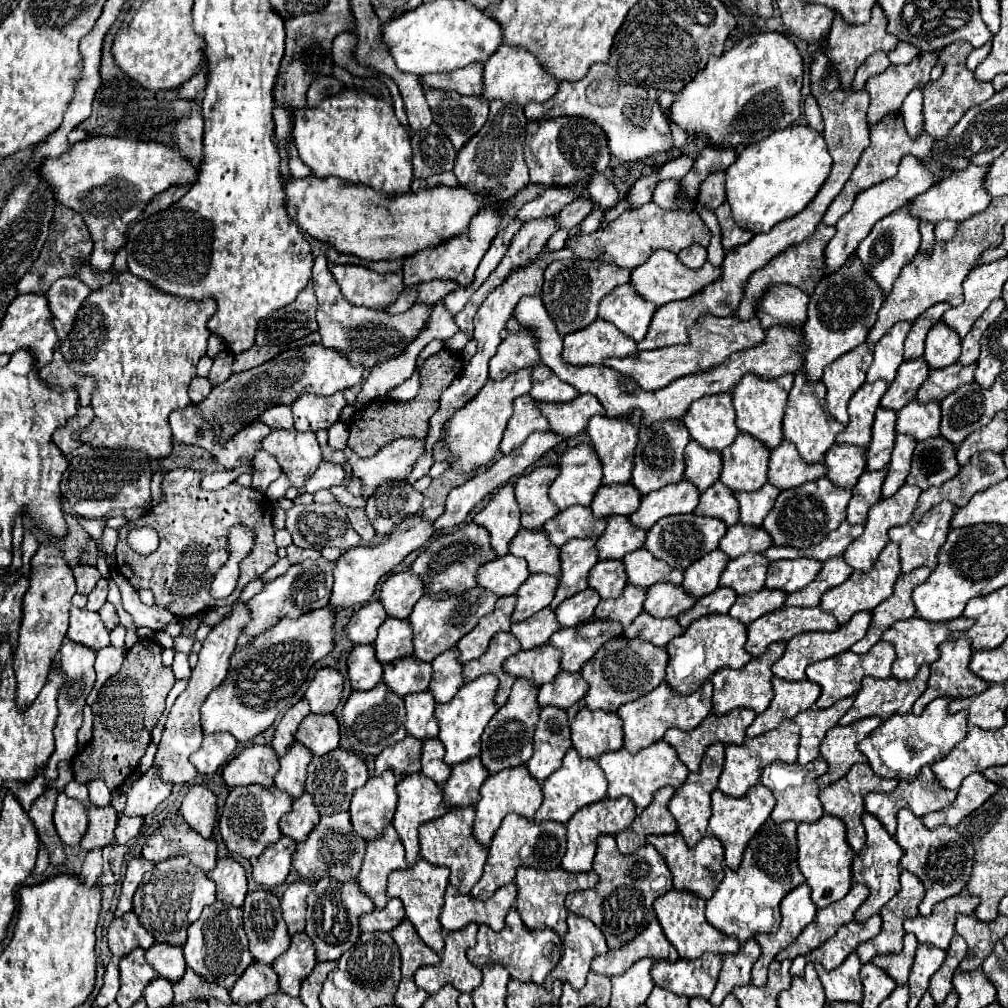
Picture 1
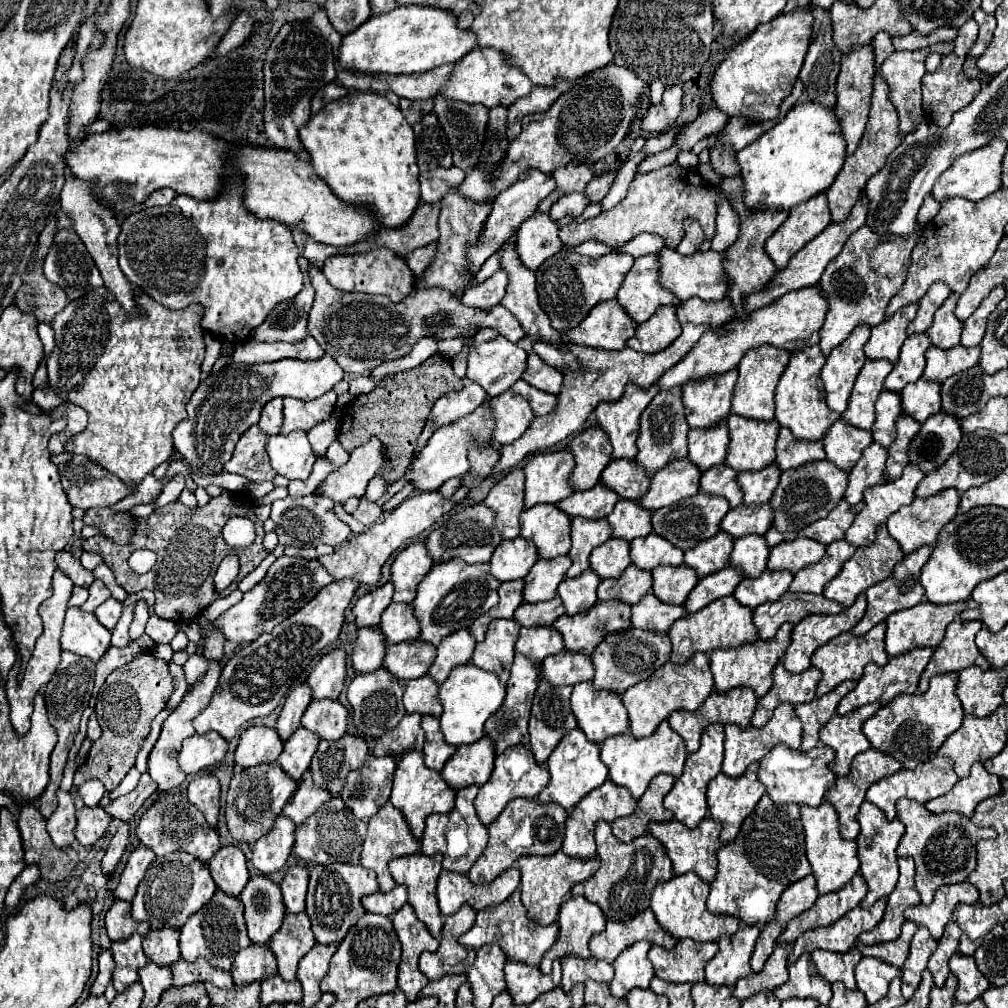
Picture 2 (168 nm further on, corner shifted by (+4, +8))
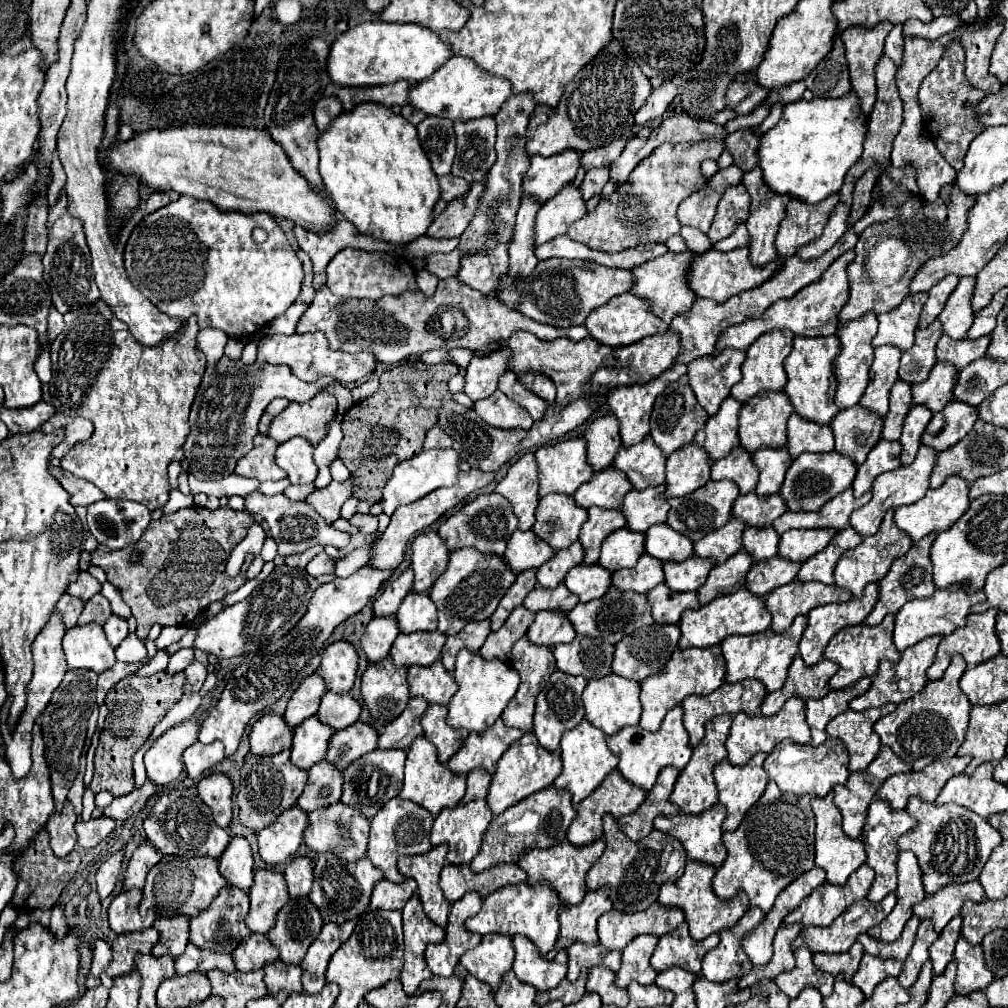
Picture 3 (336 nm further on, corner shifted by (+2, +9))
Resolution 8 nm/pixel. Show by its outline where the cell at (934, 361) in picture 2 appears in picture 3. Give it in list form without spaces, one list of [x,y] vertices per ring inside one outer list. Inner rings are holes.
[[[941,335],[937,343],[937,361],[951,363],[957,371],[961,371],[971,361],[983,357],[987,351],[987,345],[989,345],[989,337],[979,337],[975,341],[971,339],[953,341],[951,337]]]

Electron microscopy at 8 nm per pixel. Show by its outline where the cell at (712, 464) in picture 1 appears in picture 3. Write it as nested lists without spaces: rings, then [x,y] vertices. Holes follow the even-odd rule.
[[[727,397],[721,403],[721,409],[711,415],[701,431],[695,433],[695,445],[699,445],[711,461],[727,457],[739,443],[737,439],[737,415],[741,403]]]

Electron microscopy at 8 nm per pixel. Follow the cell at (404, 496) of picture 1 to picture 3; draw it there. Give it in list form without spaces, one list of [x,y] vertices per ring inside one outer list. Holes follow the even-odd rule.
[[[355,513],[355,515],[349,519],[349,523],[355,525],[355,527],[359,527],[359,529],[361,529],[363,533],[367,533],[367,535],[377,531],[377,517],[371,515],[371,513],[365,513],[365,515]]]

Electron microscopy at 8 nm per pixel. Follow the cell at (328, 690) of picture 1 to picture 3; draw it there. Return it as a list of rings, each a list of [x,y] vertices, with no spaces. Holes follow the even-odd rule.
[[[337,641],[331,643],[321,659],[317,675],[325,679],[327,691],[349,693],[357,673],[357,653],[351,643]]]

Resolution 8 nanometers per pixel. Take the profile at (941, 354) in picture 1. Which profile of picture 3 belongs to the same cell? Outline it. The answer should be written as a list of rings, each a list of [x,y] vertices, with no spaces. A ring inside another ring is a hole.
[[[959,279],[959,285],[949,295],[945,309],[939,313],[941,331],[951,339],[959,341],[965,339],[971,323],[973,323],[973,309],[971,309],[971,293],[973,293],[973,279]]]

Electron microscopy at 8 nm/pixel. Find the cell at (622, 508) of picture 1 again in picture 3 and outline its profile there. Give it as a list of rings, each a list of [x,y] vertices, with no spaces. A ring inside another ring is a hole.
[[[649,435],[643,439],[643,443],[635,443],[631,447],[619,447],[613,467],[625,473],[629,483],[637,491],[663,485],[665,479],[665,457],[659,451],[659,447],[651,443]]]

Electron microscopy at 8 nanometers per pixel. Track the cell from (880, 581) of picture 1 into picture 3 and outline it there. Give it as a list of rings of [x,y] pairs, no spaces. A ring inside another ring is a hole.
[[[889,511],[875,535],[865,537],[859,547],[843,553],[843,557],[835,567],[835,585],[849,591],[853,597],[861,597],[865,585],[881,581],[887,575],[893,559],[903,557],[907,551],[909,551],[909,537],[893,525],[893,511]]]

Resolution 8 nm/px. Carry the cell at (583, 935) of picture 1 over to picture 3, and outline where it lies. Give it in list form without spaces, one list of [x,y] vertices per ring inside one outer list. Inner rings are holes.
[[[607,889],[587,891],[583,901],[573,907],[561,907],[559,909],[559,923],[561,933],[555,943],[555,947],[547,953],[547,961],[551,961],[561,949],[567,949],[569,945],[581,941],[587,945],[597,943],[597,919],[611,909],[611,901],[607,899]]]

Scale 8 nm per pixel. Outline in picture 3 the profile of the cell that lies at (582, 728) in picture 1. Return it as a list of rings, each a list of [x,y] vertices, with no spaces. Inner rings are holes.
[[[607,675],[603,679],[593,679],[587,683],[583,695],[583,705],[585,705],[585,719],[601,729],[607,737],[615,735],[619,729],[627,725],[637,725],[641,717],[641,703],[639,703],[639,683],[617,677],[617,675]]]

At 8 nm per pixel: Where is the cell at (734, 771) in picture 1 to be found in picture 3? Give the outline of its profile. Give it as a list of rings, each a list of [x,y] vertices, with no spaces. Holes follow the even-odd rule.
[[[791,697],[785,701],[783,709],[779,713],[775,713],[773,717],[761,717],[761,715],[745,715],[745,713],[737,713],[733,717],[733,725],[731,725],[731,733],[729,739],[725,743],[727,751],[729,751],[729,763],[731,765],[745,765],[749,763],[749,759],[753,755],[761,753],[771,753],[775,749],[775,745],[779,745],[783,739],[791,739],[795,743],[809,743],[809,727],[805,721],[805,701],[799,697]]]

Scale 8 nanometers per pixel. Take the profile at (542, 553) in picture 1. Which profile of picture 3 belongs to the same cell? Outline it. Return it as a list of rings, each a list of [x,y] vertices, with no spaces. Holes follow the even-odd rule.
[[[547,495],[539,501],[535,517],[533,533],[559,551],[577,541],[579,529],[587,519],[587,511],[575,507],[571,497]]]

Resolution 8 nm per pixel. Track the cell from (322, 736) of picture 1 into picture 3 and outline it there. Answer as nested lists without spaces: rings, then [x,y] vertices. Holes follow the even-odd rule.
[[[327,691],[321,699],[317,719],[329,725],[333,731],[341,731],[351,723],[355,723],[359,719],[359,713],[361,713],[361,705],[349,693],[339,695]]]

